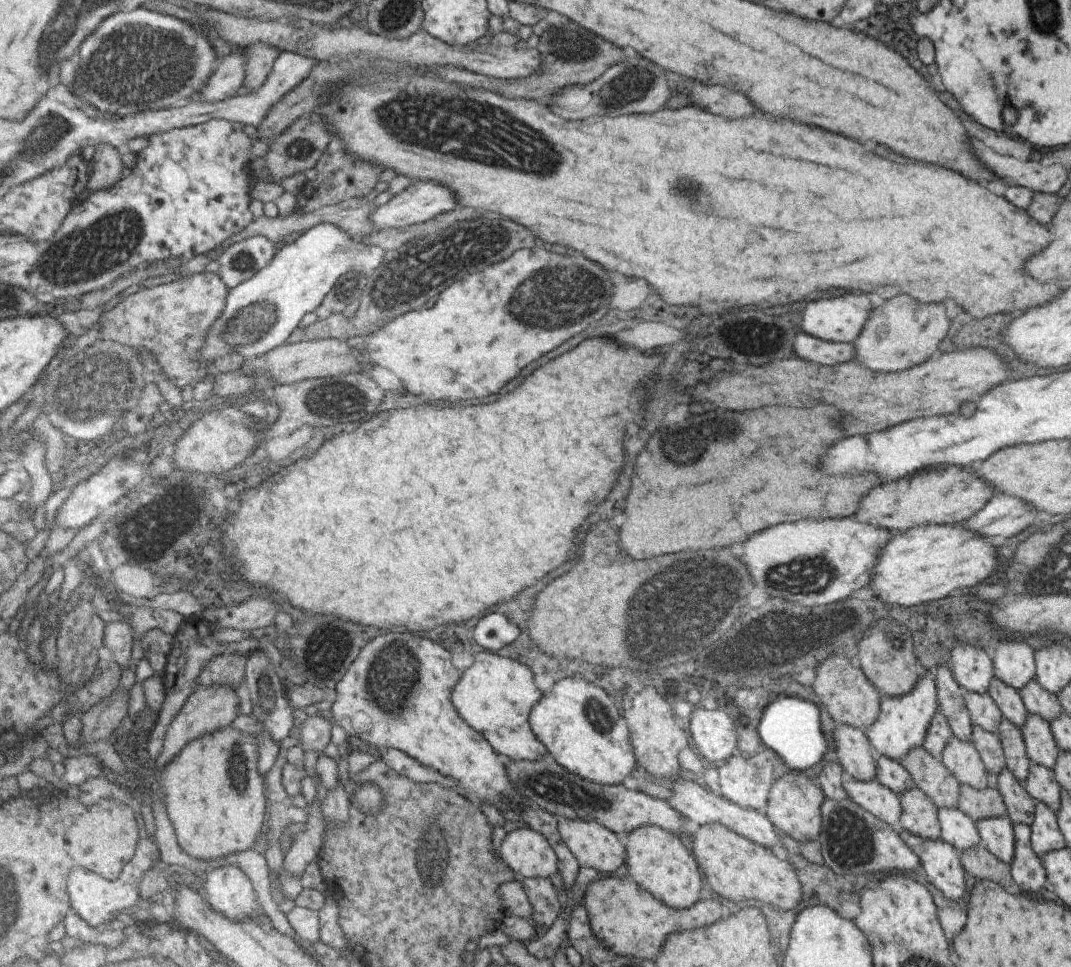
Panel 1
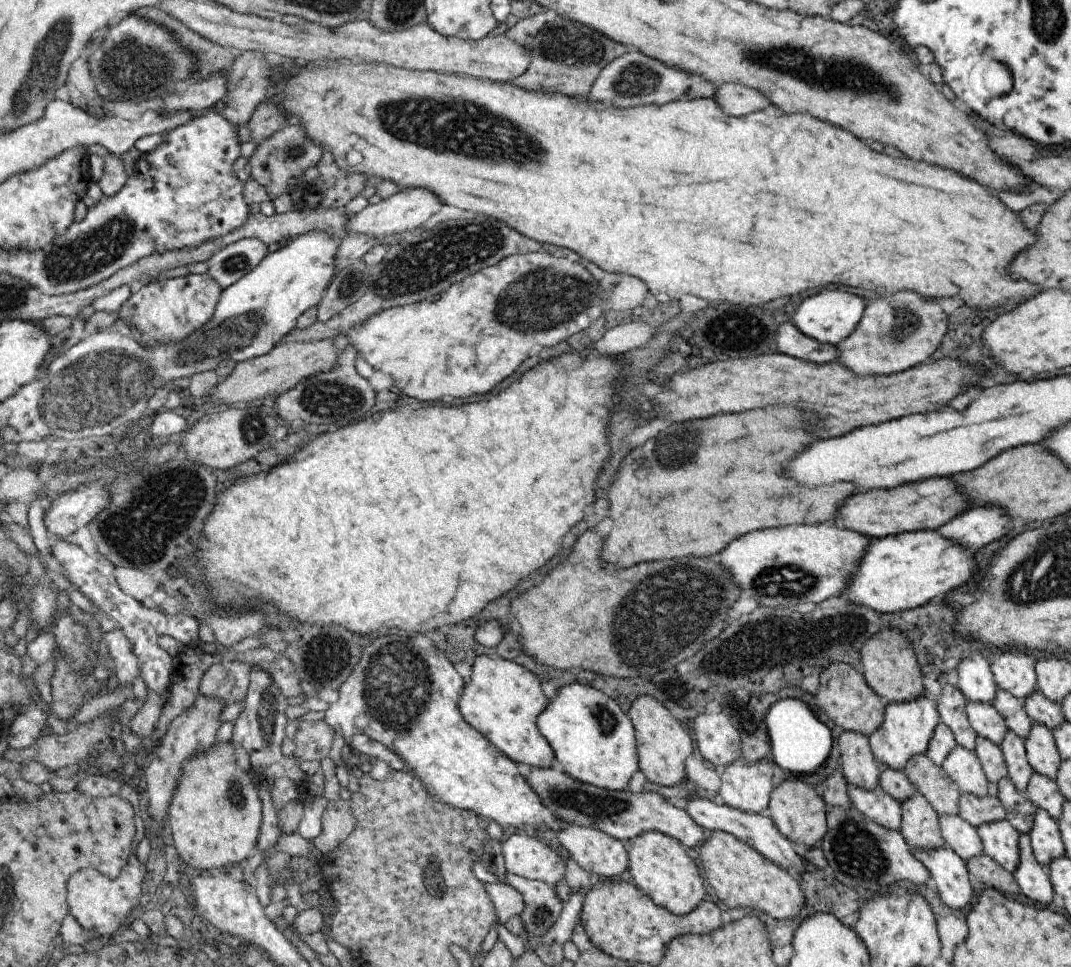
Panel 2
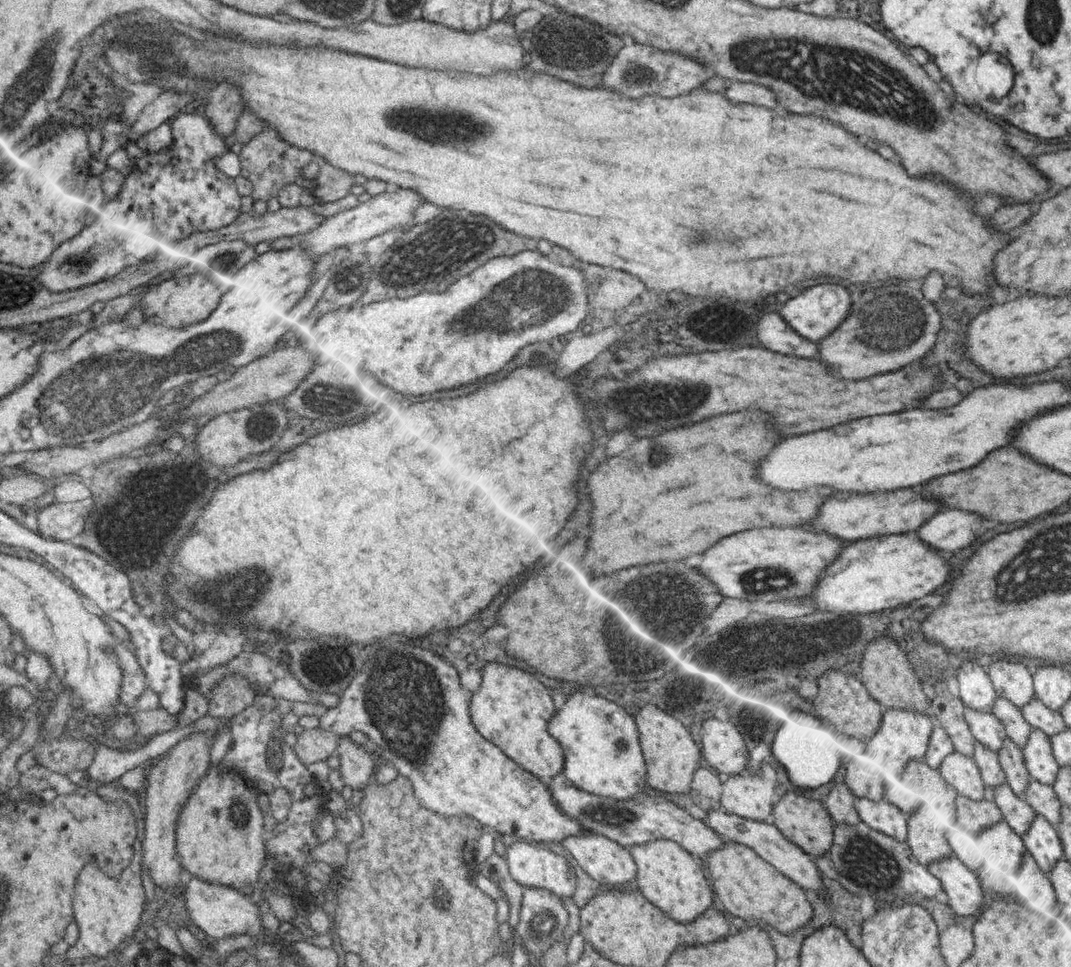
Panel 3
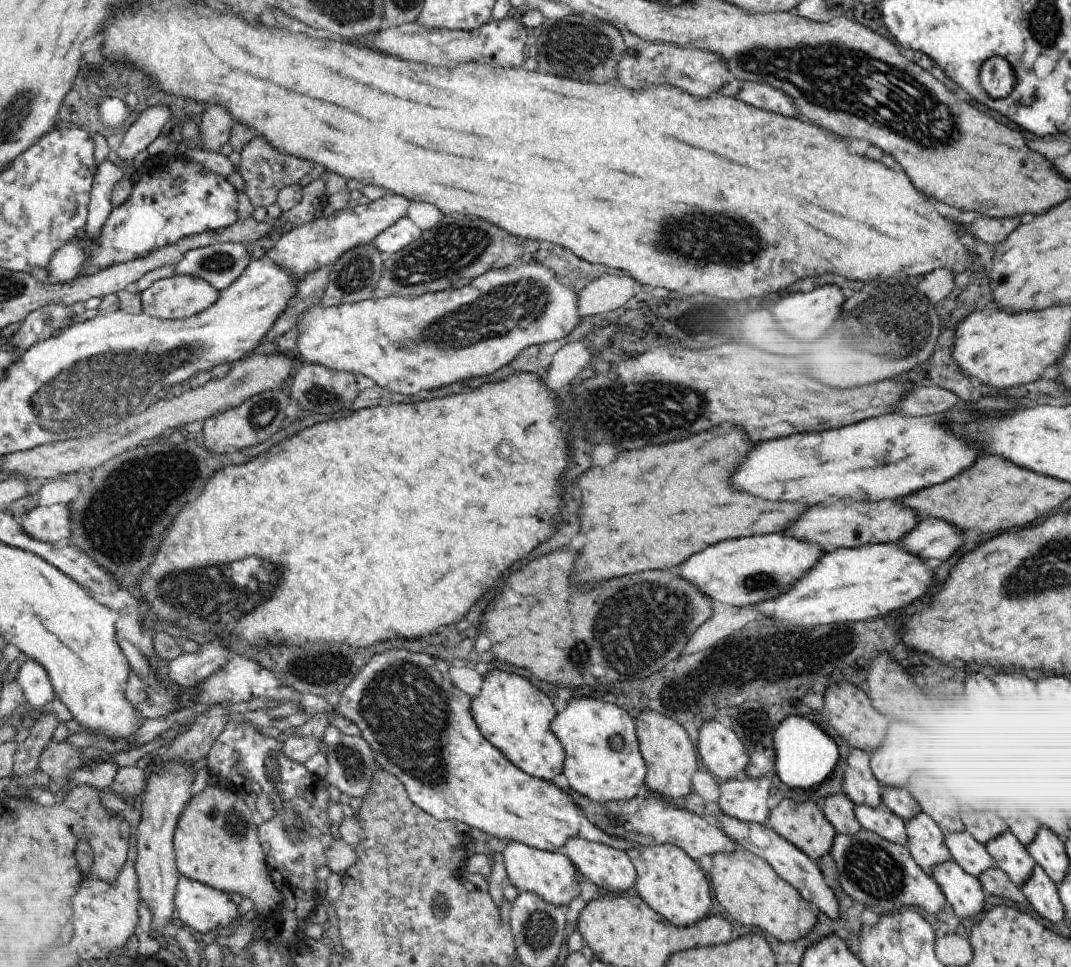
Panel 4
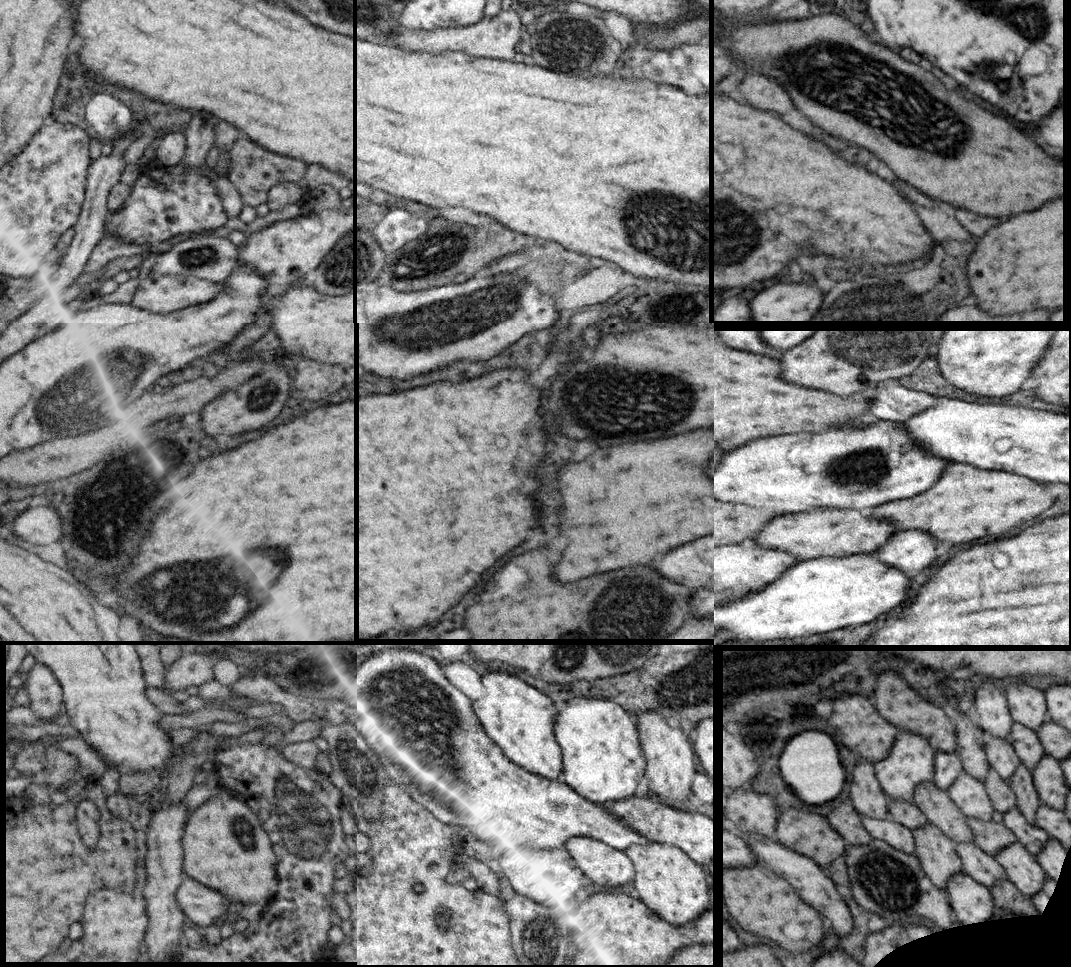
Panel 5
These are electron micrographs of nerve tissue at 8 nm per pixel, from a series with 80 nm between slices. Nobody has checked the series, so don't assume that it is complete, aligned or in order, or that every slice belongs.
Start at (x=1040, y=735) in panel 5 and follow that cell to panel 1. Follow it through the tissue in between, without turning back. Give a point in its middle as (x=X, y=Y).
(x=1037, y=701)

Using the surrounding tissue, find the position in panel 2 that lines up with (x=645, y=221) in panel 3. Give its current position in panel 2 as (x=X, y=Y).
(x=649, y=224)

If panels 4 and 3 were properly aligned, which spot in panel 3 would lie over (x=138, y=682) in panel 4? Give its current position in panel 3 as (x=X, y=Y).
(x=142, y=685)

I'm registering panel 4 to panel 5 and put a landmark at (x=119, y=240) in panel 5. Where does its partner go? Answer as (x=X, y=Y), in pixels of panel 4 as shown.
(x=127, y=244)

